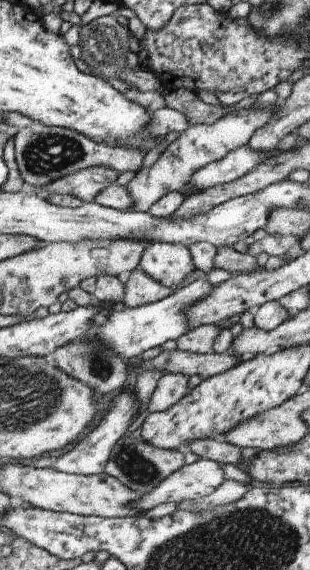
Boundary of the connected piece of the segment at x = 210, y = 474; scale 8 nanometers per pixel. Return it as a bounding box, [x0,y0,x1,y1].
[128,459,225,514]

